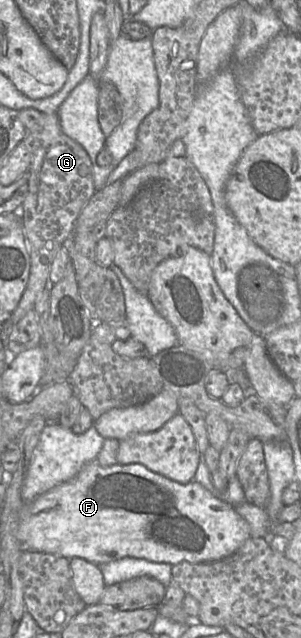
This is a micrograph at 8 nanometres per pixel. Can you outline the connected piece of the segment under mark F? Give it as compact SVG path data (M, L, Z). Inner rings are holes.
M92 461L87 463L70 481L54 487L35 498L29 504L25 505L23 501L17 537L27 550L53 554L67 559L82 558L96 565L102 565L122 558L139 558L146 559L150 562L175 565L180 562L204 563L222 560L241 548L251 535L248 523L235 511L233 506L217 498L196 481L182 484L155 473L140 463L116 463L112 466L103 467L96 461Z

